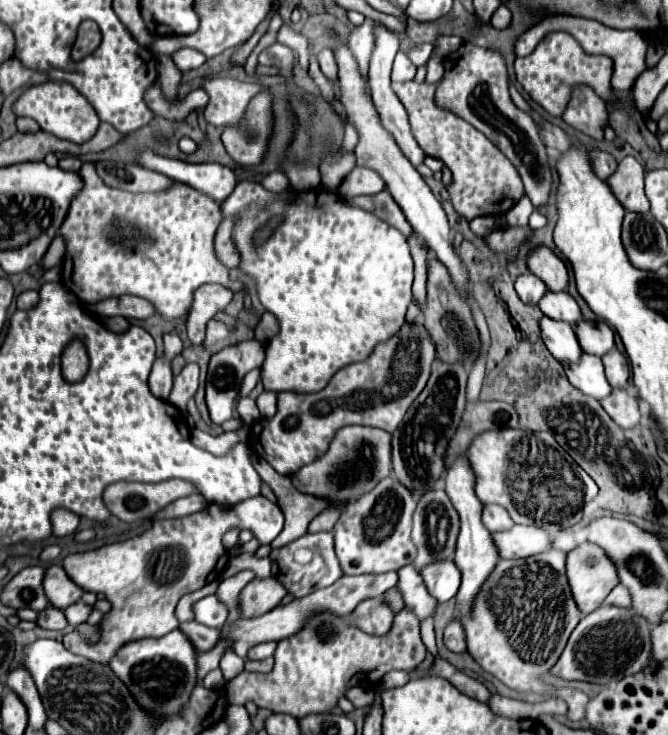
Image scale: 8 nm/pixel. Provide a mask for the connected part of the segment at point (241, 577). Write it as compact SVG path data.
M239 571L233 577L227 577L221 581L219 589L217 589L217 597L229 607L229 619L227 623L233 623L235 619L239 619L239 611L237 611L237 595L241 593L241 589L255 577L253 571Z

